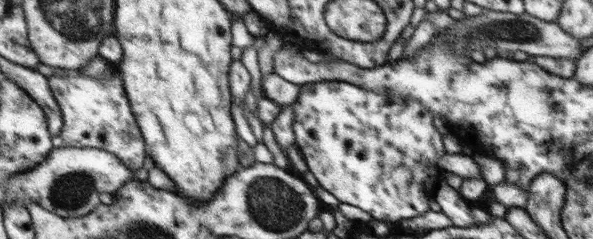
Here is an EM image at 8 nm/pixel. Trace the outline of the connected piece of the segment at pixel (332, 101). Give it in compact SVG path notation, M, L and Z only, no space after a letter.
M320 81L302 84L292 106L295 110L292 123L295 143L320 186L336 196L340 203L358 206L368 212L372 219L387 223L428 212L430 198L434 197L444 171L438 166L437 160L445 150L442 135L434 127L434 115L421 102L415 98L396 96L390 90L376 92L350 82Z

